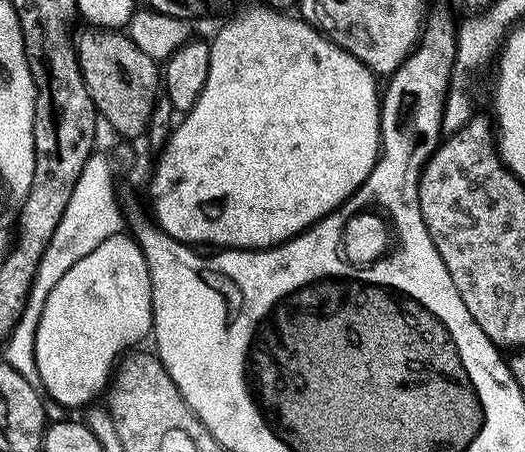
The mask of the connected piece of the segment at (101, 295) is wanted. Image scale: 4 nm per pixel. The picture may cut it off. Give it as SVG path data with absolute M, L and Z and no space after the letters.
M119 232L104 239L102 244L98 245L94 251L78 260L78 262L60 278L60 281L52 288L50 294L48 294L48 298L46 298L35 334L35 364L37 366L41 387L44 390L46 388L47 391L45 390L45 393L48 396L50 394L62 406L68 406L70 408L78 406L78 408L80 408L91 403L94 399L97 399L99 397L97 395L101 391L103 393L111 381L112 371L117 358L121 357L126 351L133 349L134 347L132 346L142 341L145 337L147 339L153 331L154 289L151 284L151 270L148 268L146 254L143 252L142 247L138 245L137 241L131 235L127 234L126 236L125 234L127 233Z

